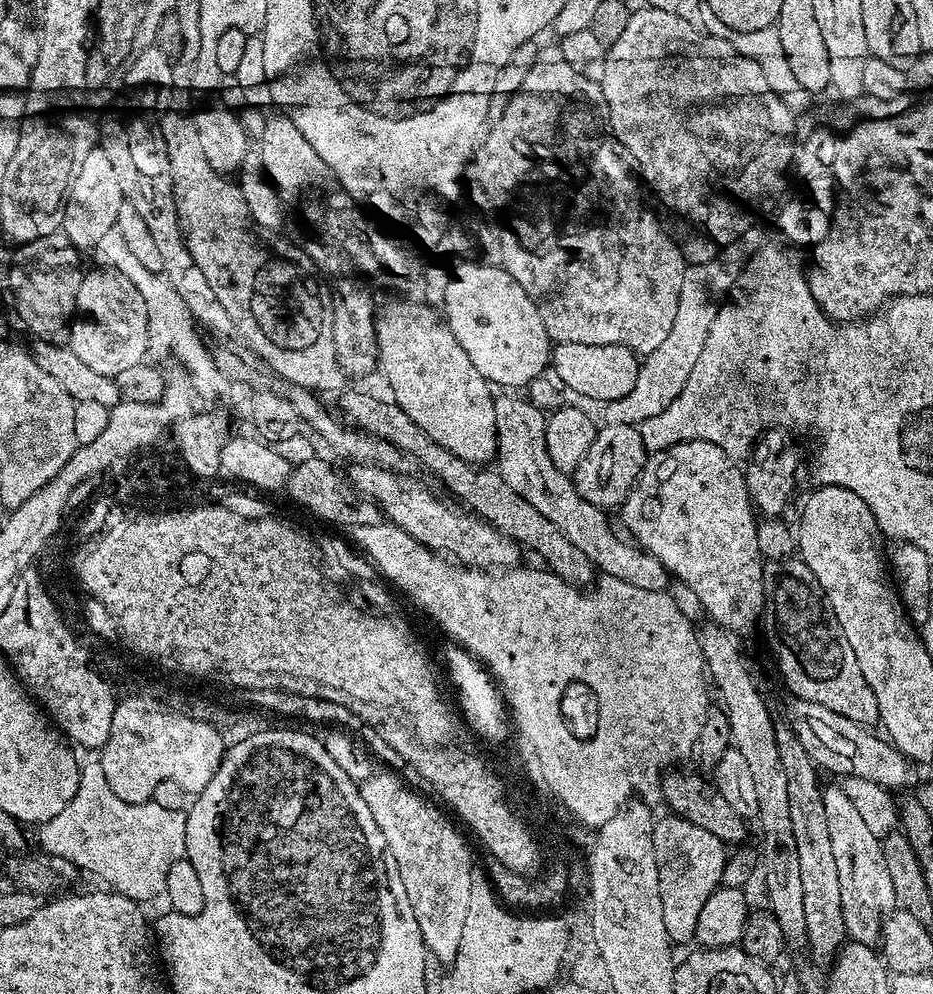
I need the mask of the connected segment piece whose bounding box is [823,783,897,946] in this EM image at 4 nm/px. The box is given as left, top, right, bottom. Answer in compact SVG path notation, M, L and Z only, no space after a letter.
M839 783L823 789L826 823L830 829L830 846L834 849L834 862L838 869L838 883L842 898L842 916L845 930L853 941L875 945L881 939L882 918L897 907L896 891L890 882L889 871L883 857L881 837L866 827L854 802L846 798Z

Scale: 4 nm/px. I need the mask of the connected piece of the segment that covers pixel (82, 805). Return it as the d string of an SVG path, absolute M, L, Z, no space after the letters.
M99 762L85 763L80 770L80 781L74 798L62 810L62 814L54 814L50 822L39 825L39 846L45 853L66 858L74 864L77 870L84 868L93 872L100 880L105 880L107 887L113 892L121 892L126 898L137 902L152 900L163 893L166 886L166 873L174 862L185 859L186 856L186 822L187 815L178 810L165 810L163 806L154 803L131 804L122 802L114 790L110 790L110 782L106 782L106 774L102 774Z

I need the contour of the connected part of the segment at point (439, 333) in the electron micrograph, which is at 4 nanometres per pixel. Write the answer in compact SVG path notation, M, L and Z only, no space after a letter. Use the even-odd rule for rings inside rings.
M392 300L389 304L379 305L376 314L379 371L384 371L388 379L391 399L423 432L463 460L487 465L496 454L496 402L493 389L476 369L474 362L470 362L466 350L462 350L445 317L431 305L417 300Z

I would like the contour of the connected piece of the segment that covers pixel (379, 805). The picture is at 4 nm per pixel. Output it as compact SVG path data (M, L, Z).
M377 771L359 785L358 791L366 806L370 806L370 814L374 814L374 822L378 822L378 830L382 830L382 838L386 838L390 854L394 854L402 886L406 886L406 898L410 898L414 918L418 918L418 930L422 930L429 957L443 966L452 965L458 954L458 946L462 946L462 929L466 926L466 914L470 911L470 882L474 865L467 842L434 805L427 804L420 797L421 793L409 787L399 775L391 776L388 772Z

